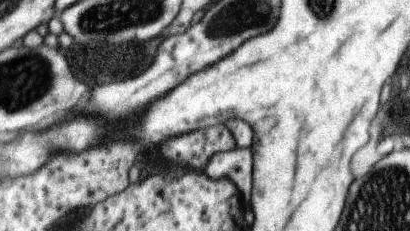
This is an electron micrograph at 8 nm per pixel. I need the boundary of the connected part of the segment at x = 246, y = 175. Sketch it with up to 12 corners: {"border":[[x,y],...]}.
{"border":[[235,148],[215,153],[205,175],[229,180],[251,201],[253,155]]}

